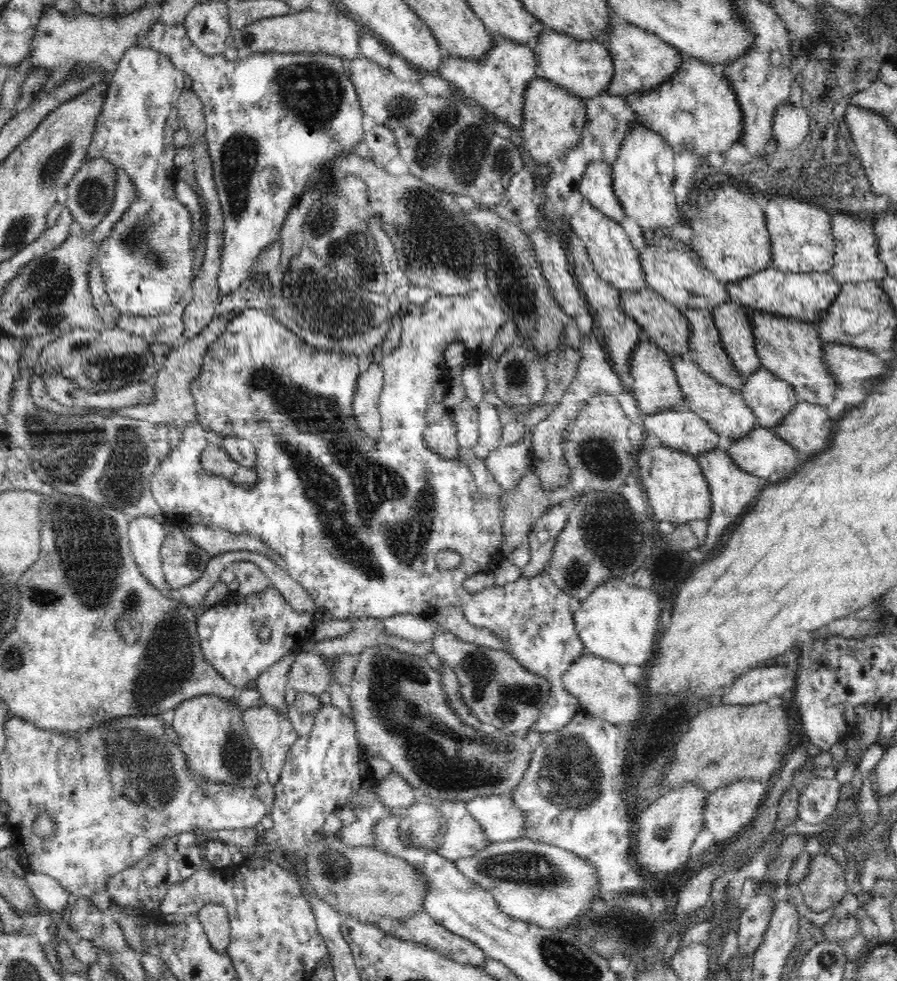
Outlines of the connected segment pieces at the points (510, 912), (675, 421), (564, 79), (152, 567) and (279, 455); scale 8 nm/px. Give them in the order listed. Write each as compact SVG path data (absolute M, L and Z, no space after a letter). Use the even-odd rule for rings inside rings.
M528 837L516 840L506 840L504 842L490 841L487 848L482 850L477 856L465 857L464 859L458 860L455 862L455 866L458 867L458 870L460 870L464 876L473 880L474 883L484 888L485 891L488 891L494 899L496 899L496 903L498 903L500 910L504 911L504 913L506 913L509 917L516 919L519 923L529 922L541 926L542 928L556 928L564 931L566 928L570 928L570 926L574 926L574 924L576 924L578 916L582 916L584 912L588 912L588 908L592 908L592 904L594 904L594 900L596 900L596 898L601 898L600 885L598 885L600 884L600 881L598 881L598 871L596 871L596 867L594 867L588 860L552 844L536 843Z
M687 409L664 410L643 414L644 431L656 434L662 444L693 457L721 447L723 438L694 411Z
M549 28L540 34L538 40L536 46L531 47L538 59L538 72L544 79L585 100L606 91L612 80L614 63L610 51L601 42L578 40Z
M138 516L129 522L130 548L139 570L146 571L150 583L164 596L169 595L173 600L182 602L162 572L161 546L166 535L163 523L150 516Z
M489 288L476 291L469 291L466 295L444 296L436 294L431 300L420 305L409 304L406 311L401 313L402 332L401 343L389 354L382 355L379 359L384 369L384 385L383 391L379 396L377 404L379 413L381 414L381 431L377 441L368 437L356 423L354 411L352 411L352 400L357 388L357 381L360 377L360 368L356 358L352 360L352 356L348 354L338 354L338 352L326 352L326 349L316 348L315 345L308 345L306 341L300 340L296 336L295 331L290 328L285 322L280 322L274 317L273 313L269 313L262 309L246 309L242 310L228 326L224 333L218 335L214 343L208 348L208 352L204 355L204 360L201 364L200 375L190 385L192 396L195 400L197 408L197 418L193 421L181 424L182 439L181 442L168 453L168 456L157 466L151 478L151 491L153 500L162 507L162 511L166 516L166 523L175 526L191 525L200 523L203 526L222 527L236 534L242 532L260 537L272 550L275 550L284 560L286 560L287 573L298 583L300 583L314 599L315 610L312 613L299 613L282 597L282 594L276 589L274 584L271 584L264 592L250 595L244 598L240 592L231 592L229 597L216 606L208 608L208 610L195 610L197 617L197 631L201 642L205 659L209 665L212 665L228 683L234 685L237 689L247 689L248 682L256 681L257 678L276 664L278 660L282 660L288 652L300 653L302 644L312 636L314 632L314 613L320 610L329 610L334 618L338 620L356 620L356 618L372 618L376 620L386 620L391 616L400 614L415 614L416 616L433 616L440 608L448 608L452 605L462 607L466 620L477 627L486 627L494 634L498 635L504 643L508 643L511 647L511 654L516 662L520 663L524 669L536 675L544 677L550 683L550 696L546 704L542 707L541 716L536 722L538 724L537 731L539 733L550 733L561 730L568 725L576 713L581 710L581 702L574 695L570 694L563 685L562 675L566 672L570 665L578 658L587 654L584 650L584 643L578 635L576 623L568 602L569 596L560 590L560 587L552 580L552 577L547 573L547 570L540 572L538 576L528 578L520 576L518 580L509 582L504 586L492 586L485 588L480 592L471 593L464 589L462 582L474 573L488 571L493 567L496 560L501 557L501 544L503 543L503 528L501 514L501 499L495 496L490 498L474 498L477 493L477 484L475 476L470 471L470 467L466 463L456 458L454 460L446 459L436 451L430 451L426 441L424 441L424 430L426 430L428 421L426 421L426 410L431 404L440 403L443 400L444 391L446 390L446 375L440 374L440 366L438 360L444 356L446 347L452 341L460 341L467 344L473 354L479 360L489 350L492 343L495 341L495 336L500 330L500 327L506 323L508 316L502 312L502 308L498 306L498 302L494 300L494 295L489 291ZM213 430L219 436L236 436L241 439L252 441L253 447L256 449L257 459L255 467L257 468L258 480L252 488L246 488L244 485L234 485L232 481L226 480L224 477L214 476L206 473L202 463L200 462L201 454L208 446L206 441L206 431ZM440 550L453 550L458 552L462 557L459 566L453 570L439 570L436 567L436 554ZM268 627L270 629L270 640L264 642L259 636L260 628Z

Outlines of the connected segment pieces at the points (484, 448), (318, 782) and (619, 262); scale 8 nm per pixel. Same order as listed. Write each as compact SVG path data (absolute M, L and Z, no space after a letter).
M480 401L476 407L478 407L478 440L472 451L482 459L500 447L500 430L504 418L492 403Z
M329 704L316 713L314 726L308 737L299 737L290 748L280 781L274 786L276 799L270 810L274 826L263 831L264 842L270 856L275 859L285 852L300 851L315 833L320 831L329 814L353 804L357 819L344 825L336 834L348 846L362 846L383 851L376 846L374 824L392 814L392 807L380 801L375 792L377 780L368 765L368 757L357 744L357 731L353 720L338 707Z
M582 200L580 210L570 217L570 226L576 235L584 241L591 262L601 280L619 291L638 292L638 290L649 289L645 283L639 251L634 249L628 234L618 221L596 210L588 201Z

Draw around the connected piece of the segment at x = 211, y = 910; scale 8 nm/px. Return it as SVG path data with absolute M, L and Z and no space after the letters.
M218 903L205 904L198 912L200 923L214 951L223 953L230 944L228 909Z

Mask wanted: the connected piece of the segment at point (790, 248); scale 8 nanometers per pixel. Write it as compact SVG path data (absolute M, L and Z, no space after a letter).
M774 196L762 205L766 227L772 240L772 268L786 273L832 271L835 262L835 239L830 223L831 215L811 204L804 204L786 196Z

